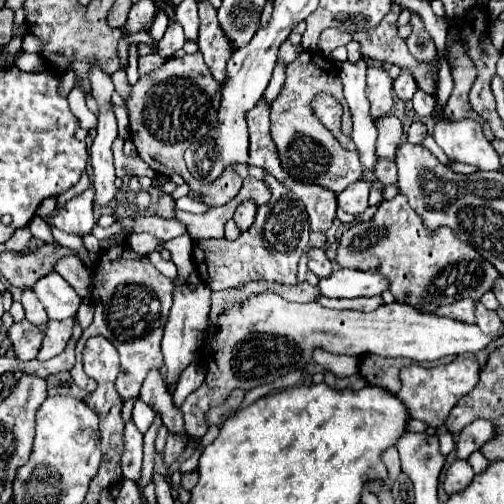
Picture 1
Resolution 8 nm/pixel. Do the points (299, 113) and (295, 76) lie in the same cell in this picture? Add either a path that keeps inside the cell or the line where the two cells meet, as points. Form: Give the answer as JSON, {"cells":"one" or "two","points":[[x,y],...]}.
{"cells":"one","points":[[299,88]]}

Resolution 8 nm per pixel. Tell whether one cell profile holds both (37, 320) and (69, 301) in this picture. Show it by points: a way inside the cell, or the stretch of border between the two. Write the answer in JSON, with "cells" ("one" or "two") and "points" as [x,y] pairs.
{"cells":"two","points":[[31,289],[33,290],[33,293],[36,293],[38,300],[40,300],[40,302],[44,305],[49,321]]}

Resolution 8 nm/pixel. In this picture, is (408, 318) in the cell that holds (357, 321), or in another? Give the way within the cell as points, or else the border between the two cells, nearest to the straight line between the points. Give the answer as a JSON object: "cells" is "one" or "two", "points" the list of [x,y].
{"cells":"one","points":[[384,324]]}

